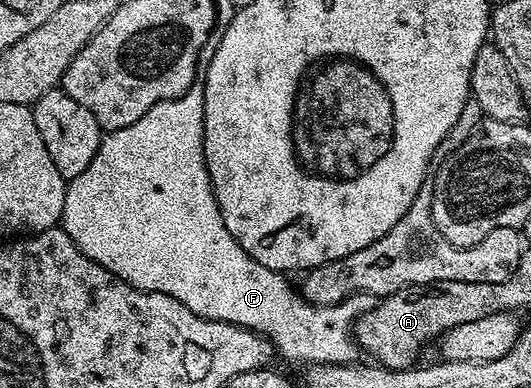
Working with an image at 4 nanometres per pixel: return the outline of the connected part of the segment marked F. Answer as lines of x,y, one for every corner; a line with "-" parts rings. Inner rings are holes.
201,83
193,84
182,97
155,103
155,107
151,107
151,111
147,111
147,115
143,115
143,119
131,123
131,127
106,132
102,136
99,151
95,155
95,159
91,159
87,171
83,171
83,175
72,178
66,184
65,202
63,203
59,225
67,235
71,235
75,247
79,247
79,251
83,251
83,255
87,255
87,259
107,267
107,271
111,271
131,287
142,289
148,293
171,295
182,301
187,307
191,307
191,311
195,311
195,315
199,315
203,319
231,323
255,331
263,337
268,337
280,356
282,353
287,360
294,361
295,364
301,365
300,367
348,365
356,362
359,346
353,335
353,327
361,318
361,314
371,311
378,303
378,298
372,297
369,293
352,293
346,301
340,301
337,305
313,305
310,301
306,301
294,286
293,289
289,286
290,278
286,274
276,273
271,271
269,267
263,267
263,263
251,259
251,255
247,255
247,251
243,251
243,247
239,247
239,243
235,243
231,231
227,231
227,227
223,223
219,203
213,194
211,175
205,166
205,87

